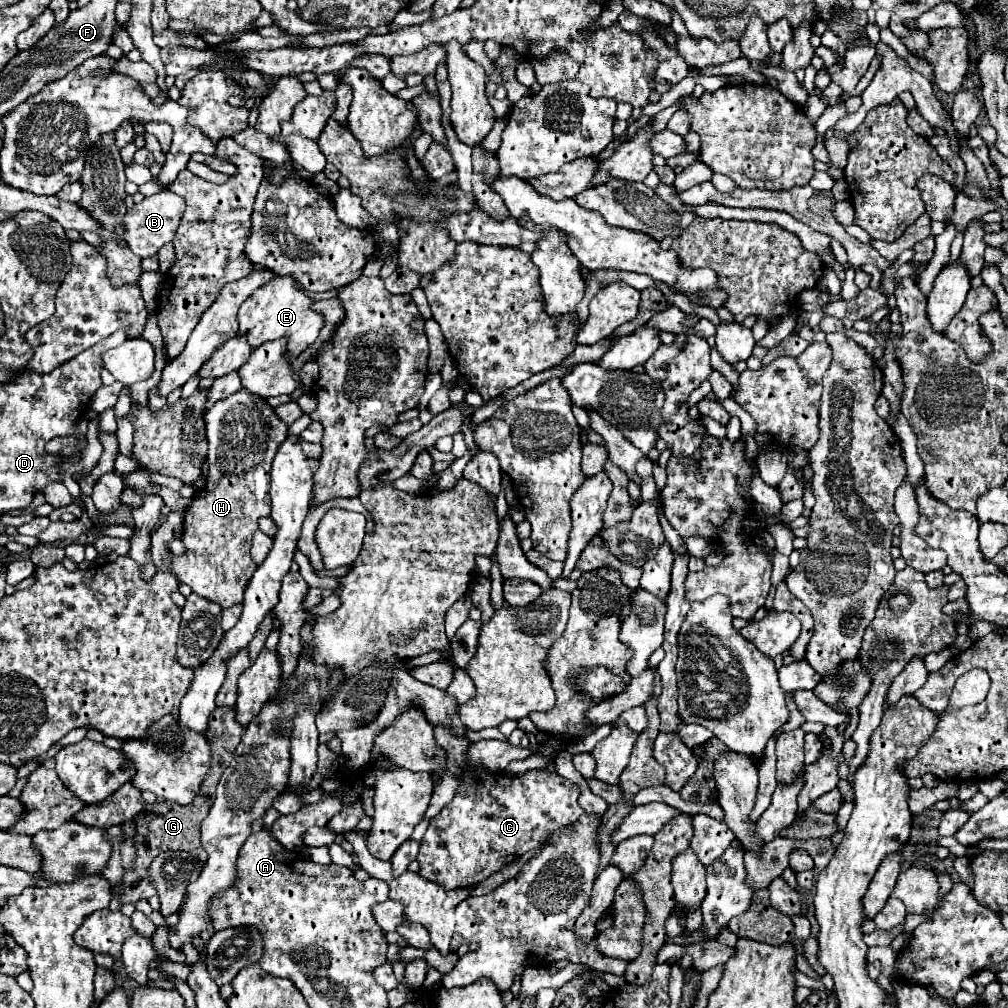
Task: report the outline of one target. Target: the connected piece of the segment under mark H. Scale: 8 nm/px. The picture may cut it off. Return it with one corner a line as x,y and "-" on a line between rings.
239,390
227,400
219,400
205,414
205,432
209,442
209,476
203,490
193,496
193,502
185,512
181,536
185,554
171,558
171,572
179,584
191,586
197,596
217,602
225,610
241,602
243,590
257,568
257,564
251,560
251,541
257,532
257,520
261,516
269,516
269,466
277,446
281,446
281,442
287,438
287,424
273,414
273,408
267,406
265,400

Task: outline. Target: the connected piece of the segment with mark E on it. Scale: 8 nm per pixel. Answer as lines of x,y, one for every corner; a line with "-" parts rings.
275,276
239,308
239,336
247,338
251,350
267,340
287,338
287,358
295,360
309,344
317,340
323,326
323,316
311,310
311,302
313,300
299,290
299,284
291,276

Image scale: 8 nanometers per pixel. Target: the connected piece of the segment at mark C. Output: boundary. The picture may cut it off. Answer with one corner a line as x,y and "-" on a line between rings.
441,724
433,728
433,734
437,746
445,750
447,758
441,770
431,772
431,780
437,782
443,772
449,772
459,780
459,788
453,800
431,818
421,840
421,850
417,854
419,876
429,882
435,882
445,890
473,886
515,862
525,852
535,850
549,838
549,834
571,826
583,814
577,802
577,784
559,774
551,770
529,770
521,776
489,772
483,766
469,762
467,748
473,742
457,738

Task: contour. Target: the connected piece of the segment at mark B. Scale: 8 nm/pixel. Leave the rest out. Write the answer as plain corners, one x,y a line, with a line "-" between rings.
161,190
159,194
147,196
143,198
141,204
135,204
133,208
129,208
125,214
125,242
129,244
133,254
147,258
157,254
163,244
171,242
177,232
183,210
185,210
185,200
173,194
171,190

